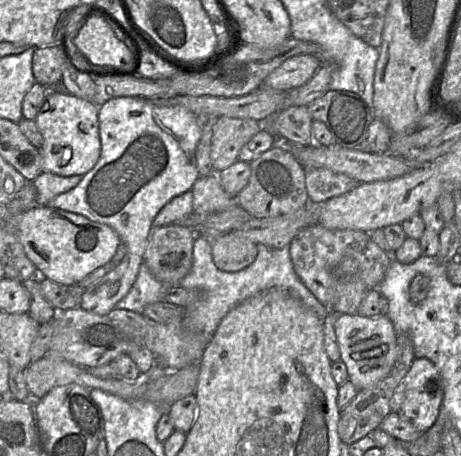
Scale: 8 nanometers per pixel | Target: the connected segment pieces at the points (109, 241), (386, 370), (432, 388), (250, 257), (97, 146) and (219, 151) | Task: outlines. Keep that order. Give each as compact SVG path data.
M38 205L21 215L17 236L39 276L63 285L78 285L88 274L108 263L122 242L109 225L78 213Z
M342 314L335 322L334 330L340 360L346 365L349 380L358 390L373 388L390 373L398 358L398 335L387 315Z
M415 358L409 371L393 393L391 411L408 419L418 431L426 432L438 418L443 397L444 384L434 363L427 358Z
M229 232L212 239L212 257L223 272L235 273L251 265L258 253L257 245Z
M50 89L35 122L43 136L39 150L44 172L60 176L83 176L96 165L101 155L99 106L96 103L64 90Z
M219 117L211 141L214 172L221 172L234 164L242 147L262 129L262 123L254 119Z

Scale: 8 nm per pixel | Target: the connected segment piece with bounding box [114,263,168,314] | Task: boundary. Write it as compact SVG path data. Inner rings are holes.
M142 263L130 291L114 309L126 309L143 314L148 304L164 301L167 290L168 286L157 280L146 264Z

